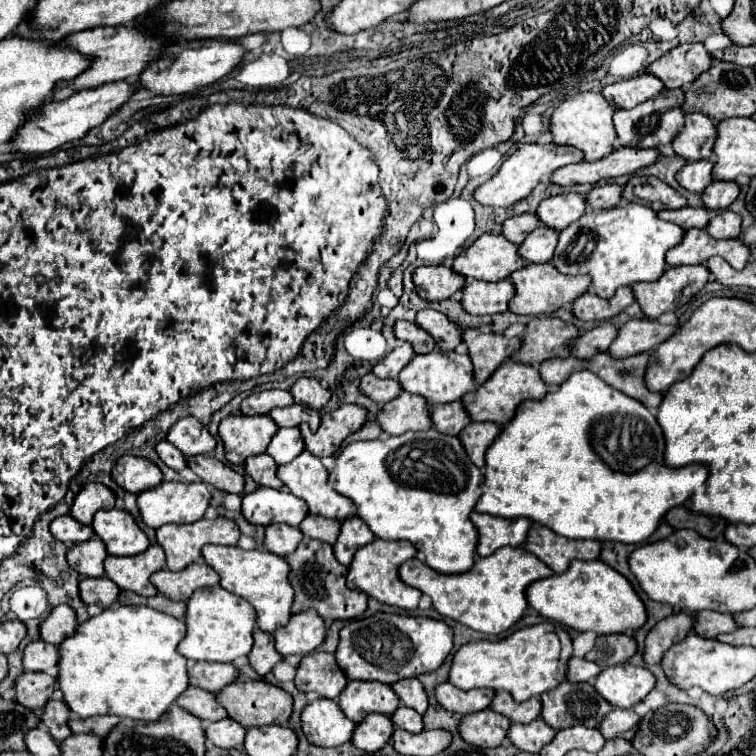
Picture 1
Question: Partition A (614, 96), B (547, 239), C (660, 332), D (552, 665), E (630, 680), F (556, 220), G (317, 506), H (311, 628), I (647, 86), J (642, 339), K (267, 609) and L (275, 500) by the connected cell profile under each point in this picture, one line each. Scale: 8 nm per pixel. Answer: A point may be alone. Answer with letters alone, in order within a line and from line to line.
A I
B
C J
D
E
F
G
H
K
L

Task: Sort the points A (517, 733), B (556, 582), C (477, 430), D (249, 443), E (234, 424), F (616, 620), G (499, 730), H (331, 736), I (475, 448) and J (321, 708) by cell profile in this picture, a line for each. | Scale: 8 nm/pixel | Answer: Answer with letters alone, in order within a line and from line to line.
A
B F
C I
D E
G
H J

